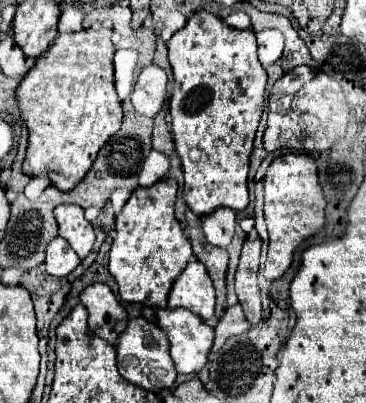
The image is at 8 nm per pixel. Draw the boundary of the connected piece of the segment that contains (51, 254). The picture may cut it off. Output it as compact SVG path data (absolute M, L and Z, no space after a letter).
M56 236L48 248L46 248L46 262L44 262L44 268L50 276L54 278L64 278L68 276L76 266L80 264L80 258L78 254L70 248L70 244Z

